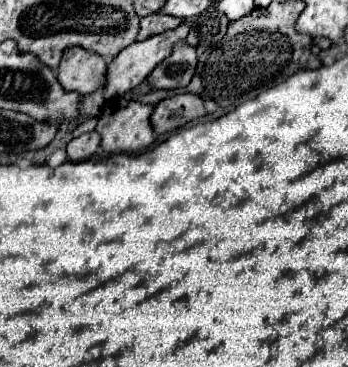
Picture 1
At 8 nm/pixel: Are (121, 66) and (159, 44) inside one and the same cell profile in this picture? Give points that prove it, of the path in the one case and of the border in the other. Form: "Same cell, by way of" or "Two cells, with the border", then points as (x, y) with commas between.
Same cell, by way of (138, 50)

